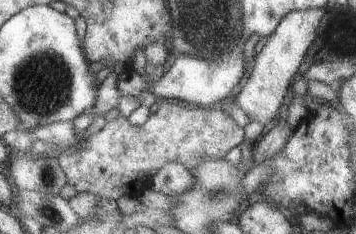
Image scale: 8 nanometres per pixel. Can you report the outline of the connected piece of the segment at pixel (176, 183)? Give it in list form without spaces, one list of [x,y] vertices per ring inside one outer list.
[[[175,162],[165,164],[150,180],[149,188],[155,190],[155,192],[161,192],[165,196],[185,194],[187,190],[191,190],[191,186],[195,182],[193,172],[190,172],[189,167],[175,164]]]

